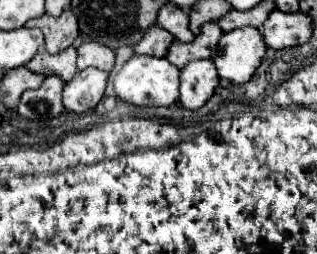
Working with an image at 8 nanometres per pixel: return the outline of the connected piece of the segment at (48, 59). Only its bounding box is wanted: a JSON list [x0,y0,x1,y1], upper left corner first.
[26,46,78,82]

